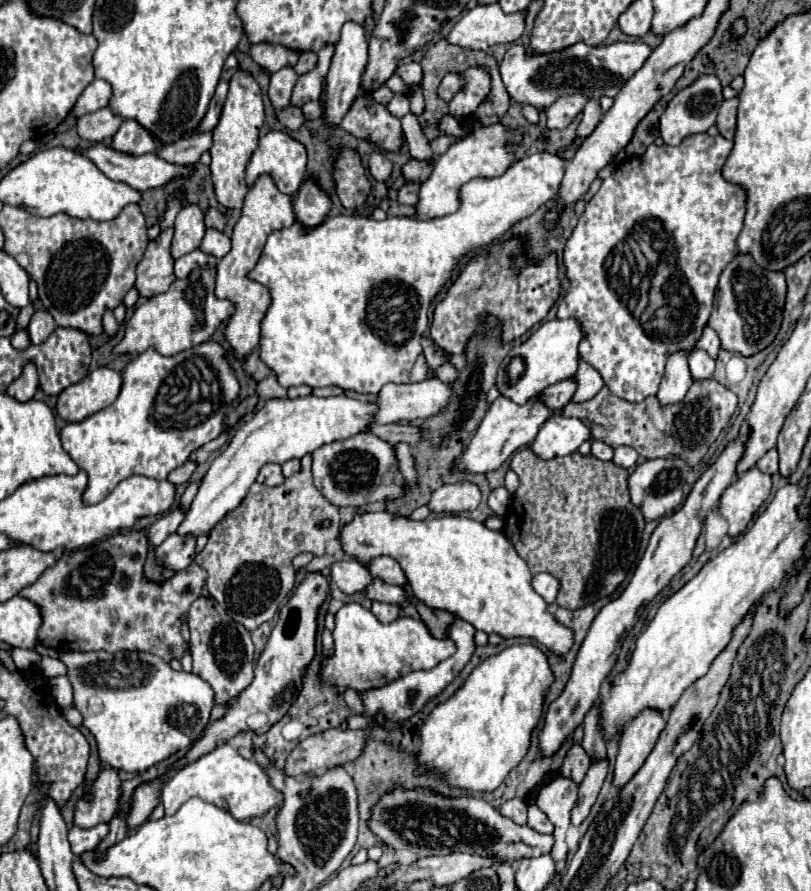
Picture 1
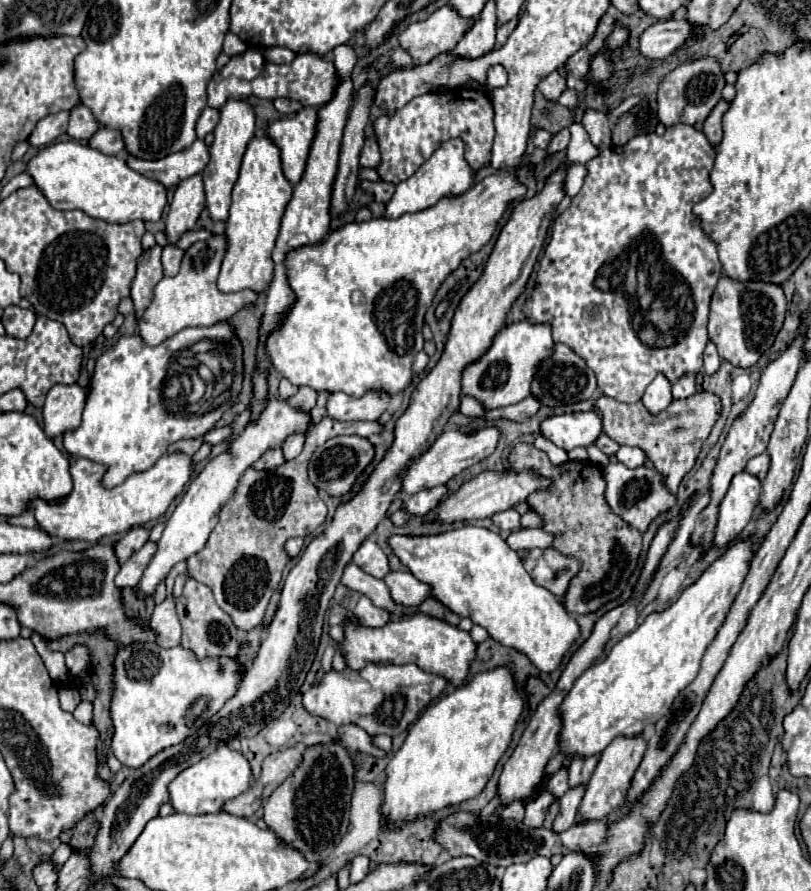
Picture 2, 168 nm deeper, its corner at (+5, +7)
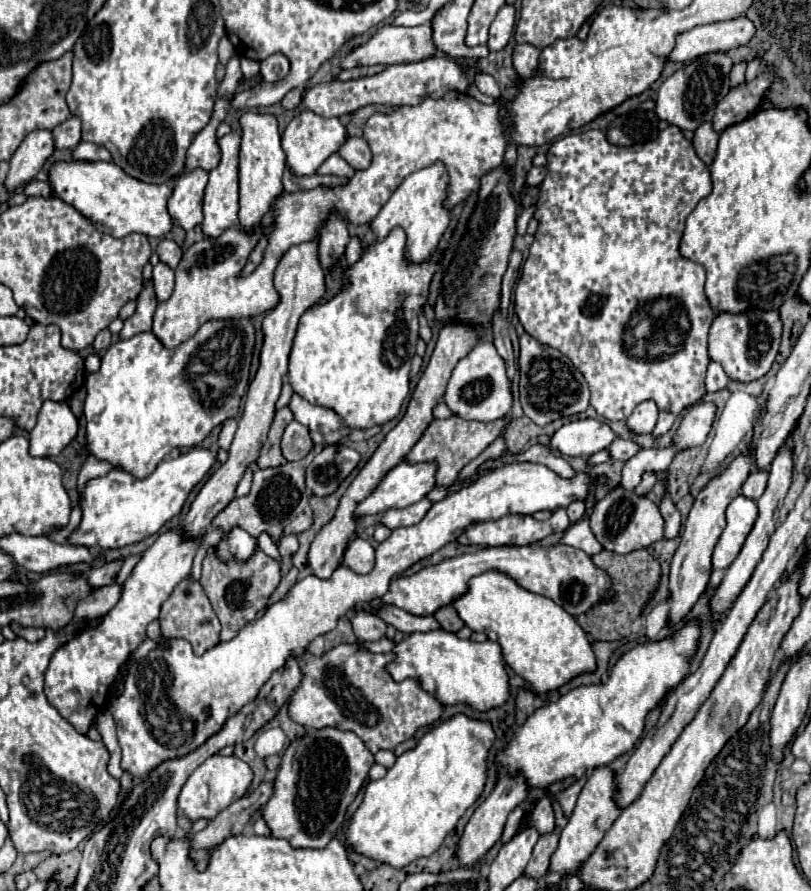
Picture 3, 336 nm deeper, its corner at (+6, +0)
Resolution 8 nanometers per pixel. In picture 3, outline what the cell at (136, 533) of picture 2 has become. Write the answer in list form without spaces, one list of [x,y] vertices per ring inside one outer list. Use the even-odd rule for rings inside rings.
[[[112,561],[112,563],[106,563],[102,567],[94,567],[86,573],[88,577],[88,583],[92,589],[100,589],[100,587],[106,587],[106,585],[112,585],[118,571],[120,571],[120,565],[122,561]]]

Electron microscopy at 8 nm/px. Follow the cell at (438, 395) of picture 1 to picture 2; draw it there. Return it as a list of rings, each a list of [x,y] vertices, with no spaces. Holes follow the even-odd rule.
[[[371,390],[361,398],[335,392],[327,402],[327,416],[333,420],[379,420],[391,398],[393,396],[383,390]]]

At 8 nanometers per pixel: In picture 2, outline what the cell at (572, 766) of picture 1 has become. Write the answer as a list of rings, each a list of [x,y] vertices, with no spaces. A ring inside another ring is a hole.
[[[561,768],[555,772],[547,782],[547,790],[551,790],[555,796],[563,796],[569,790],[569,770]]]

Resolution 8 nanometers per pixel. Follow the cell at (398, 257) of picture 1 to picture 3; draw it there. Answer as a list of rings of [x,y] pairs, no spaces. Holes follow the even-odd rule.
[[[400,227],[392,229],[392,233],[384,241],[368,247],[362,259],[346,271],[346,287],[332,301],[308,309],[302,315],[294,337],[288,383],[300,397],[310,401],[312,405],[332,409],[348,429],[370,429],[374,425],[392,421],[400,413],[400,407],[410,393],[408,381],[410,361],[416,355],[418,313],[428,299],[428,287],[432,275],[438,269],[438,263],[426,261],[412,265],[404,259],[404,249],[406,233]]]

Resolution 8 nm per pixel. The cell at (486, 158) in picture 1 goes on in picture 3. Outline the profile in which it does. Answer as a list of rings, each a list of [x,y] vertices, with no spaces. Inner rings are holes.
[[[434,163],[426,169],[420,169],[404,179],[404,183],[392,193],[388,203],[380,209],[380,213],[372,219],[370,229],[378,241],[386,239],[386,235],[394,227],[402,227],[406,231],[406,261],[408,263],[424,263],[436,251],[442,233],[450,223],[450,211],[444,209],[444,197],[448,187],[448,173],[442,163]]]

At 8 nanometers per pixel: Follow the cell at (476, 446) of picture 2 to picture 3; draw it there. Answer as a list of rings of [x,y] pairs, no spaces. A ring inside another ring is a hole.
[[[398,463],[392,467],[378,487],[354,509],[354,517],[386,513],[388,509],[404,509],[434,489],[434,463]]]

